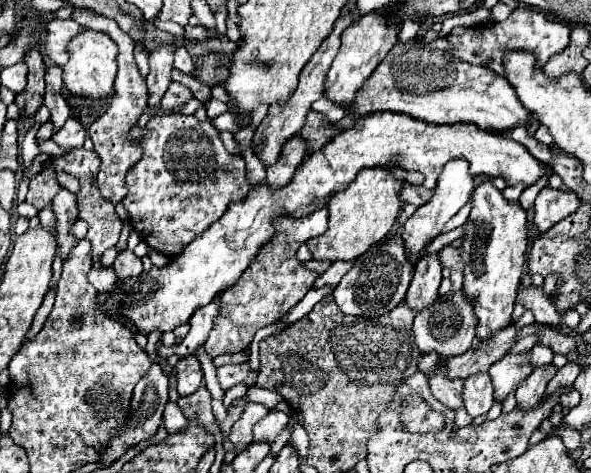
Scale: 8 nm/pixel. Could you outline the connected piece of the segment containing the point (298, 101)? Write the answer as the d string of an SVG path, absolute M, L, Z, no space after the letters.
M340 16L334 24L334 30L330 32L330 36L324 40L324 44L314 52L314 56L310 58L310 62L302 68L300 72L300 80L298 80L298 88L292 92L290 100L284 102L284 104L274 104L270 106L270 112L268 116L264 118L264 122L258 126L256 134L254 136L260 136L260 140L264 140L264 148L260 148L260 162L264 166L268 164L276 164L276 156L280 156L280 148L284 144L284 140L288 140L288 136L296 136L296 132L300 132L300 128L304 126L304 120L306 120L306 114L310 110L310 104L318 98L324 96L324 76L328 74L328 68L340 48L340 34L344 32L346 26L350 26L350 18L348 16Z

